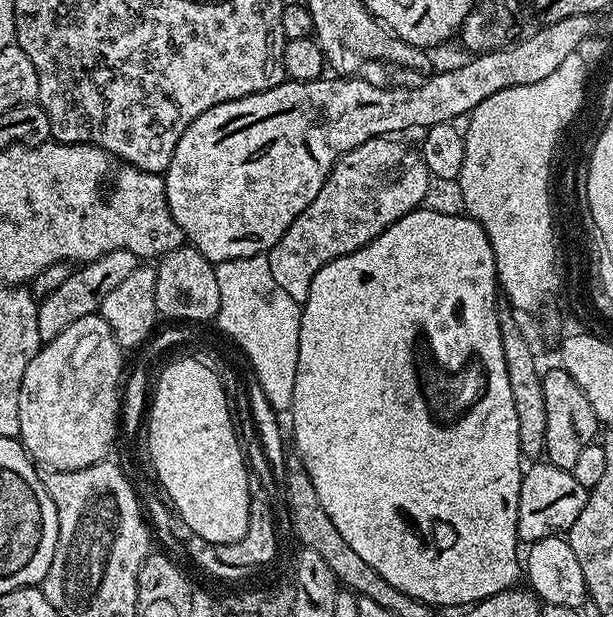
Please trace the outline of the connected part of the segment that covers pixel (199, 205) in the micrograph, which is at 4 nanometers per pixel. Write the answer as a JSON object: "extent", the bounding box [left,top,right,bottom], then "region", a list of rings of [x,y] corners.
{"extent":[162,14,594,265],"region":[[[574,14],[570,18],[562,18],[559,22],[550,22],[550,26],[542,26],[542,30],[529,31],[527,33],[528,37],[525,40],[518,41],[517,44],[508,44],[505,48],[496,46],[491,50],[473,55],[468,58],[472,60],[458,65],[457,68],[448,68],[445,72],[440,72],[437,76],[422,81],[417,88],[379,88],[378,85],[371,84],[368,80],[360,80],[364,78],[332,78],[336,80],[321,78],[310,82],[285,79],[283,84],[274,86],[270,90],[255,92],[241,100],[222,102],[218,106],[206,110],[206,114],[198,114],[198,118],[194,118],[194,122],[190,122],[190,126],[186,126],[182,138],[178,138],[178,146],[174,146],[170,166],[162,173],[164,185],[166,186],[166,202],[170,206],[170,214],[174,216],[174,222],[178,222],[178,226],[183,230],[185,241],[191,247],[198,249],[206,259],[211,260],[213,265],[234,258],[250,258],[251,256],[267,254],[278,242],[278,238],[282,238],[282,234],[286,234],[286,230],[290,230],[290,222],[294,222],[294,218],[298,218],[298,214],[302,214],[302,210],[306,210],[306,206],[310,206],[310,202],[314,202],[314,198],[318,198],[318,190],[322,190],[330,170],[336,165],[336,161],[339,160],[342,154],[362,146],[362,142],[373,140],[376,136],[391,137],[393,134],[404,134],[400,132],[406,131],[407,128],[426,130],[430,126],[451,124],[459,121],[459,116],[461,118],[467,117],[479,104],[486,102],[486,98],[490,98],[490,94],[498,94],[498,90],[506,90],[510,86],[530,86],[530,82],[542,82],[542,78],[554,74],[554,70],[558,70],[558,66],[562,66],[562,61],[570,58],[570,54],[581,45],[582,41],[593,35],[592,22],[594,22],[593,17],[586,14]]]}

